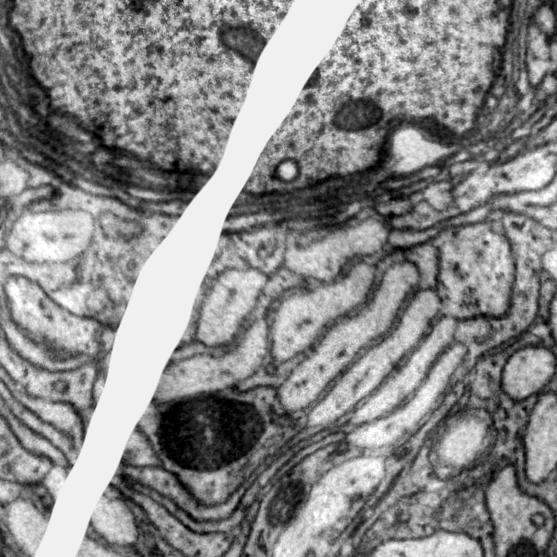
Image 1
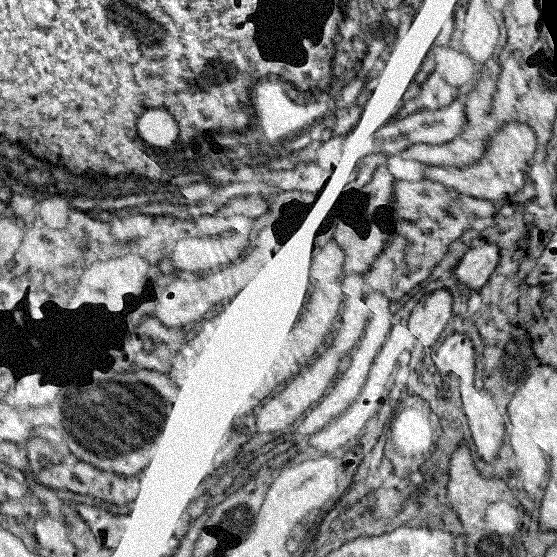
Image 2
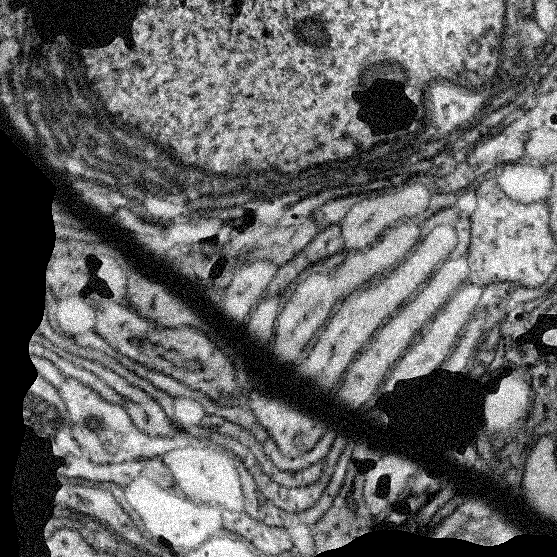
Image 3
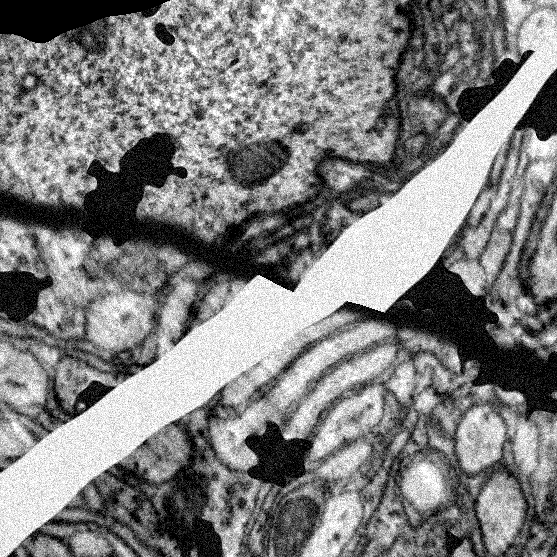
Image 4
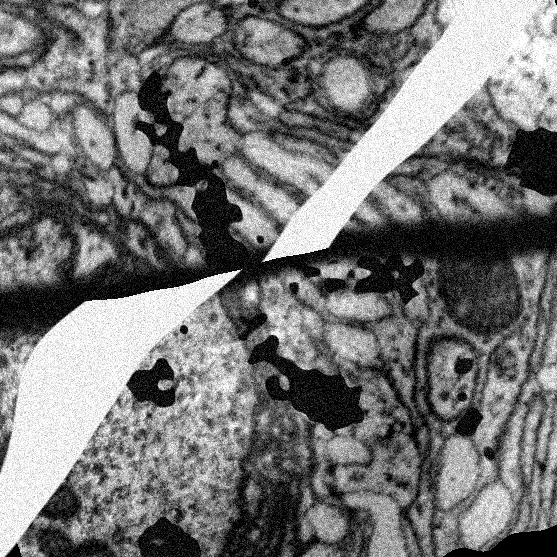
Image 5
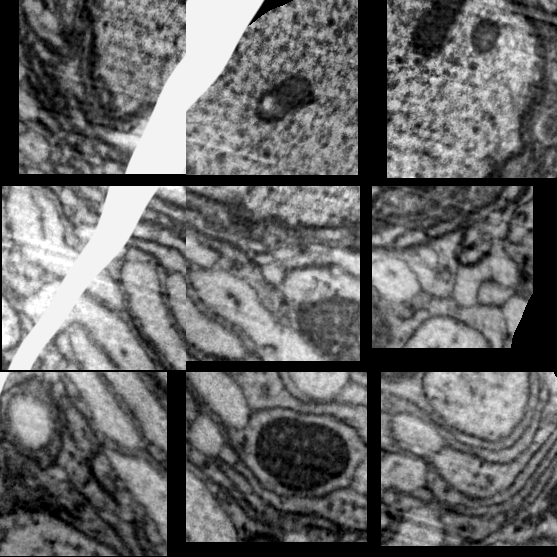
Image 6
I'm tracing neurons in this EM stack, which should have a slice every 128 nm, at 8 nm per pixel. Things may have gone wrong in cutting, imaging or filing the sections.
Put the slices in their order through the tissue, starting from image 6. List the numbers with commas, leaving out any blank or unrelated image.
6, 2, 1, 3, 5, 4

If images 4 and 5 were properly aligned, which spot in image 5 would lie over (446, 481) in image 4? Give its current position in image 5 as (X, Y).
(340, 66)

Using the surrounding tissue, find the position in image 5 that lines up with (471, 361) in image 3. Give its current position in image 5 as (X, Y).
(315, 132)

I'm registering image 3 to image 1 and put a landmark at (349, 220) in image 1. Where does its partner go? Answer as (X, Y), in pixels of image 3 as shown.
(396, 185)

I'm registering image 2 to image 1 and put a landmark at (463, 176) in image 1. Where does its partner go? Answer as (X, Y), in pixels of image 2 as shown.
(343, 134)

